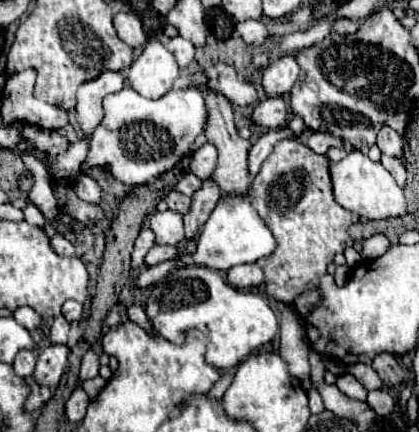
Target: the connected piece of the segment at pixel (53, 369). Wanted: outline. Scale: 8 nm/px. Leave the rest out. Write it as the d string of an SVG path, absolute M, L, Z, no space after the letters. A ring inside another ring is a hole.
M47 345L41 353L37 353L37 365L35 365L35 381L43 387L49 387L55 391L59 385L59 379L67 365L69 349L65 345Z

